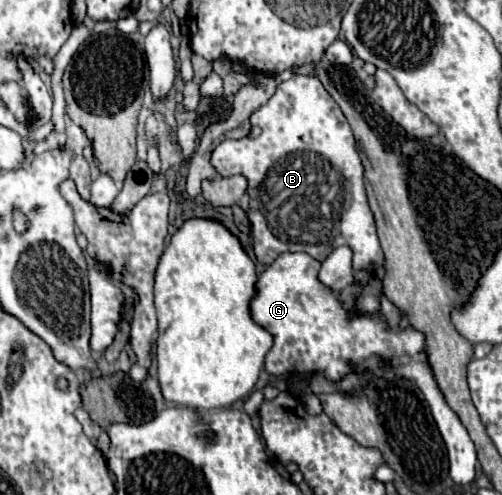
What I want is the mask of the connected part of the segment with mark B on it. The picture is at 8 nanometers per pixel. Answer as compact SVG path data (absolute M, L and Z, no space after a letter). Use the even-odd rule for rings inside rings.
M302 74L280 82L274 96L252 112L250 124L262 128L258 138L222 140L214 148L210 162L218 174L220 168L234 168L236 174L242 174L248 180L248 220L252 226L256 260L260 264L272 264L284 252L304 252L318 262L324 262L338 246L348 246L356 258L356 270L366 270L372 274L376 266L384 262L384 252L380 248L374 216L366 198L364 166L348 120L334 98L324 90L322 82L316 76Z

